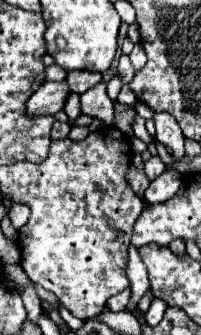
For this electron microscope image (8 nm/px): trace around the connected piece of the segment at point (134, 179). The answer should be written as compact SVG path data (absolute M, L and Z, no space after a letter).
M130 164L130 168L128 168L128 184L132 186L132 190L134 190L138 196L142 196L144 190L148 188L150 180L146 178L146 174L144 174L142 168L136 168L134 164Z

